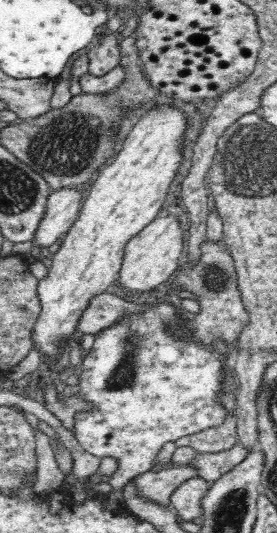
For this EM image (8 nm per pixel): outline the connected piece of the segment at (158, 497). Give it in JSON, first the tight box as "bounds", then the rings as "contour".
{"bounds":[132,466,197,506],"contour":[[[175,466],[171,469],[149,470],[132,479],[136,494],[148,502],[168,506],[174,490],[186,480],[197,477],[188,466]]]}

